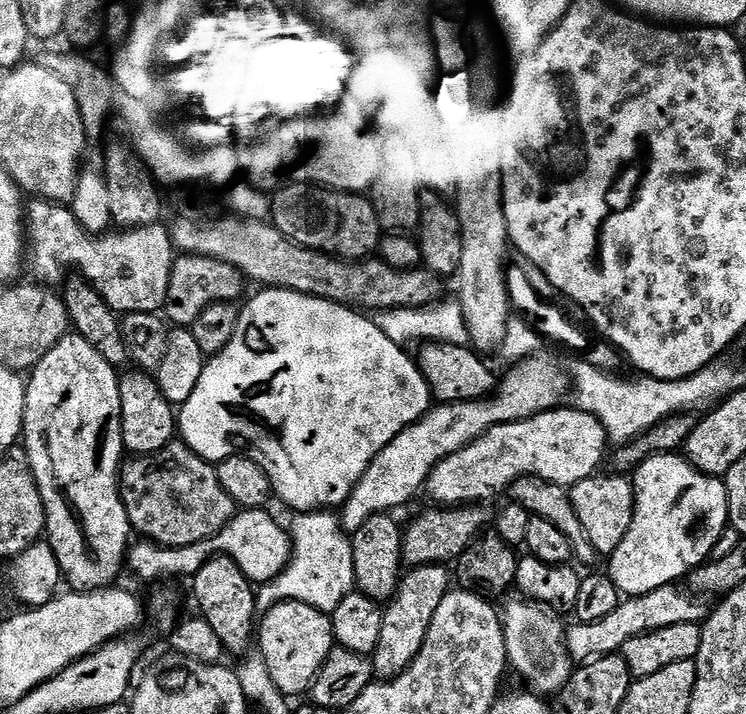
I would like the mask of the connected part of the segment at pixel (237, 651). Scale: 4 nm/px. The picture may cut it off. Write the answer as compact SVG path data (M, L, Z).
M223 554L215 556L212 560L198 570L196 576L191 577L192 596L200 607L199 615L218 634L218 642L222 642L225 653L229 657L243 658L248 655L254 644L254 633L258 628L258 611L256 609L257 589L252 581L242 574L238 562L234 562Z

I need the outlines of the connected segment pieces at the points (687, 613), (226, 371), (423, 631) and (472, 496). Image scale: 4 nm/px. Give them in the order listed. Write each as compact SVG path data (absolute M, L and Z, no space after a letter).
M667 584L650 594L621 599L614 614L602 618L602 622L573 623L573 628L571 625L567 629L568 652L572 655L573 661L580 666L593 660L602 660L606 656L619 653L626 646L626 642L630 642L630 638L638 638L647 632L683 624L703 625L710 615L710 605L708 606L708 604L707 599L688 590L683 592L676 584Z
M264 288L248 305L240 308L238 318L238 330L234 330L234 338L230 338L230 346L222 350L217 356L211 357L205 363L198 378L198 384L194 392L185 404L178 408L178 436L187 444L191 452L197 452L203 460L219 462L231 456L248 456L266 474L272 483L272 491L277 501L281 500L288 508L293 508L293 513L319 512L321 510L336 510L347 502L348 496L354 490L354 486L366 474L370 462L398 434L416 424L427 415L434 404L432 391L428 389L426 378L420 372L419 363L407 356L401 345L390 342L382 330L378 330L375 319L366 317L359 311L353 310L342 304L335 304L333 300L320 300L317 296L307 296L291 292L285 288Z
M428 565L407 571L401 579L395 596L383 611L381 637L370 659L377 681L396 680L406 672L414 658L421 652L429 633L430 622L441 605L442 598L450 591L451 573L445 565Z
M561 406L550 412L540 412L529 420L515 420L510 424L496 424L479 436L472 444L450 454L428 476L426 492L433 496L440 506L480 506L484 500L492 500L509 491L516 481L524 476L537 476L546 482L571 486L582 482L587 476L597 475L604 451L610 448L608 431L602 422L589 412L581 412L575 406Z

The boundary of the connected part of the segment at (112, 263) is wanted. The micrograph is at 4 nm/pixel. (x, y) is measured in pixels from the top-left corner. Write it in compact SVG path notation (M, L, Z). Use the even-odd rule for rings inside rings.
M39 198L33 199L31 201L32 205L27 205L27 208L24 212L25 219L25 249L26 249L26 266L28 270L34 274L33 279L40 284L47 284L50 286L56 285L56 282L63 283L65 281L66 275L64 272L68 270L74 270L77 268L79 275L83 277L88 284L92 285L95 288L98 295L105 300L109 307L112 308L113 312L117 314L127 314L130 312L154 312L159 313L164 307L166 298L168 297L168 291L170 290L170 274L172 273L172 265L174 263L174 249L172 246L172 236L167 227L163 228L163 223L157 222L146 226L145 228L134 228L131 230L112 230L107 234L92 235L85 231L84 227L79 224L74 218L71 207L61 206L58 204L51 203L46 200Z

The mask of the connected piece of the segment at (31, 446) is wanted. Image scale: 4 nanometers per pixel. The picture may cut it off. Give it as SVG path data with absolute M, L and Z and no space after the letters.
M80 335L63 336L54 350L50 350L50 354L46 354L46 358L31 369L26 380L22 448L23 444L23 455L32 467L42 494L46 541L51 548L50 553L58 560L60 574L67 587L78 592L113 587L119 581L116 579L120 571L125 571L130 541L134 536L126 506L120 497L120 469L126 456L122 438L120 382L117 369Z

